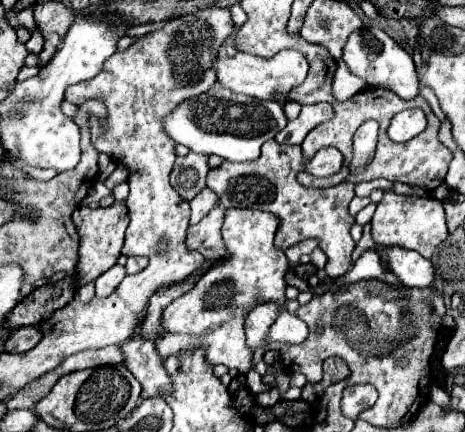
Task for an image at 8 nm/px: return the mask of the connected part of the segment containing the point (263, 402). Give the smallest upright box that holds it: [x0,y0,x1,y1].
[256,387,280,407]

